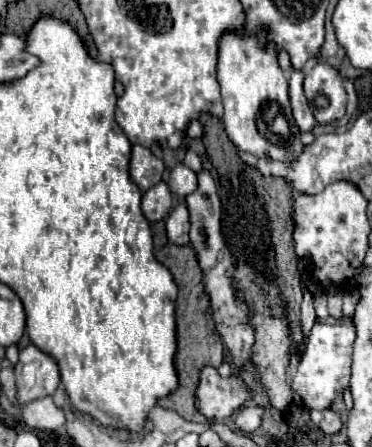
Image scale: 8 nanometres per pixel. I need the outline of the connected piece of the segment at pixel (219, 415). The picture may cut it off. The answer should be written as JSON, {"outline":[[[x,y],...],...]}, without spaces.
{"outline":[[[202,368],[196,388],[196,408],[210,422],[220,422],[232,416],[248,400],[252,400],[252,390],[248,390],[242,378],[238,378],[236,374],[222,378],[216,368]]]}

